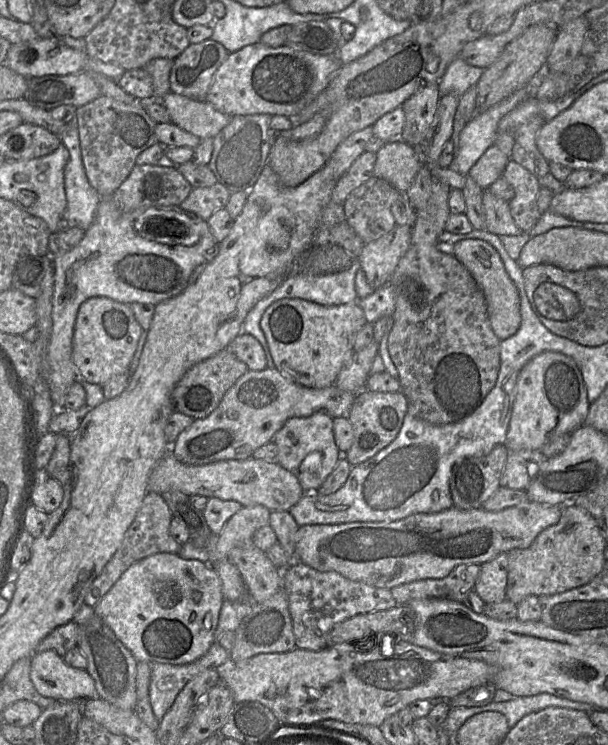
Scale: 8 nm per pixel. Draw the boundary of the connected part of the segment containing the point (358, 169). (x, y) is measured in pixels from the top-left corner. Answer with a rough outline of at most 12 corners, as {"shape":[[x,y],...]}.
{"shape":[[364,152],[338,180],[332,202],[374,176],[377,153]]}

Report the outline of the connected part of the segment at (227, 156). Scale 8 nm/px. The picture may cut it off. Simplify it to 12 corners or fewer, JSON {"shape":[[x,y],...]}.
{"shape":[[270,114],[232,116],[208,167],[232,194],[268,164]]}

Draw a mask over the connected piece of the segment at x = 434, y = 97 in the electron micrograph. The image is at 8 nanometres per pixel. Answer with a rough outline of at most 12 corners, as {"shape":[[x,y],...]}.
{"shape":[[438,83],[426,84],[402,105],[399,137],[425,142],[439,101]]}

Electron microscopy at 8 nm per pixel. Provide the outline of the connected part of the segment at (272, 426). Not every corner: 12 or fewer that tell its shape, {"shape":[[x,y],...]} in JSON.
{"shape":[[248,370],[169,451],[246,460],[290,418],[347,417],[357,394]]}

